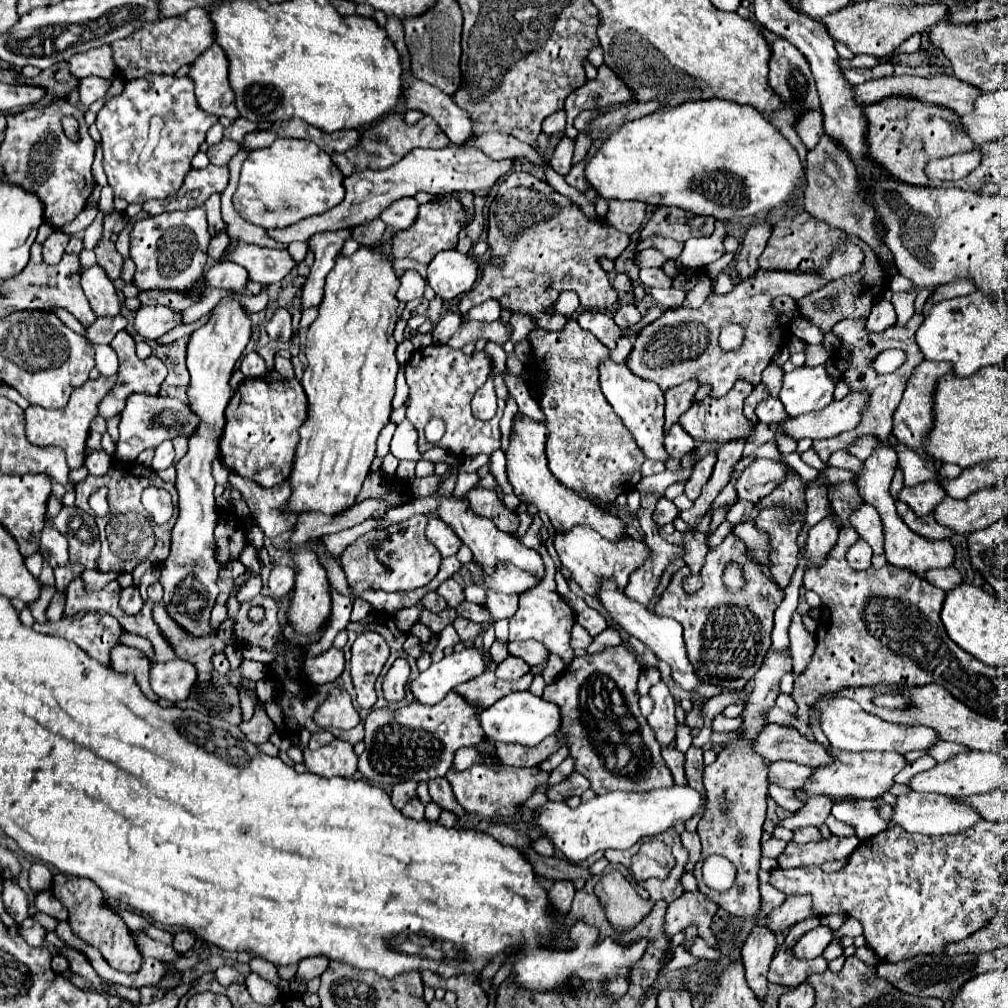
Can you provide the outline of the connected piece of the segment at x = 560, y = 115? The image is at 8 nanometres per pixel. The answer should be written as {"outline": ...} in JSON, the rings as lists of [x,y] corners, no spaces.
{"outline":[[[557,111],[555,115],[549,115],[543,121],[543,133],[545,135],[559,135],[565,131],[565,111]]]}

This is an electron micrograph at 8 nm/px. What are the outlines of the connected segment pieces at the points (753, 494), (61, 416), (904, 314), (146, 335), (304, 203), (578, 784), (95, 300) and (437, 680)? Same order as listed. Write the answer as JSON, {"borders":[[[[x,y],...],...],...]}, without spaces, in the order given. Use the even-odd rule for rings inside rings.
{"borders":[[[[771,459],[753,461],[735,479],[737,497],[751,503],[761,501],[783,481],[783,475],[787,473],[783,465],[785,465],[783,461],[771,461]]],[[[99,377],[97,381],[89,379],[87,383],[83,383],[83,387],[75,389],[71,393],[71,399],[69,399],[67,407],[63,407],[59,411],[51,411],[51,409],[45,409],[45,407],[35,407],[35,405],[27,407],[25,409],[25,435],[27,435],[27,441],[37,445],[37,447],[57,445],[65,451],[69,469],[83,467],[85,441],[89,437],[89,423],[95,419],[97,407],[101,403],[101,399],[111,391],[113,383],[115,383],[115,377],[111,377],[111,379]]],[[[901,291],[901,293],[893,293],[891,297],[891,303],[897,311],[897,323],[899,325],[905,325],[907,323],[907,317],[913,317],[915,313],[915,307],[913,307],[913,301],[915,301],[915,295],[917,291]]],[[[139,307],[135,313],[135,331],[143,339],[157,339],[169,329],[181,325],[181,315],[169,307]]],[[[277,139],[269,147],[255,149],[247,155],[241,167],[239,187],[233,195],[233,205],[245,221],[259,227],[289,227],[305,217],[319,215],[339,205],[345,195],[341,181],[341,171],[313,141]]],[[[571,773],[565,781],[561,781],[557,785],[551,785],[547,789],[547,797],[551,801],[565,801],[573,795],[581,795],[585,789],[589,789],[589,781],[579,773]]],[[[91,265],[81,271],[81,289],[89,299],[89,305],[97,317],[119,315],[121,301],[115,293],[113,283],[99,265]]],[[[467,647],[461,653],[445,655],[439,663],[431,663],[427,671],[419,673],[419,677],[411,681],[409,689],[415,695],[417,703],[435,705],[447,695],[447,691],[481,675],[485,669],[487,661],[481,649]]]]}

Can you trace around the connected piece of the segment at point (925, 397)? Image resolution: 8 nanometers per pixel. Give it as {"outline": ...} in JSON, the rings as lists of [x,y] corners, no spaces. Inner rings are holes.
{"outline":[[[923,361],[915,367],[915,371],[911,373],[911,377],[907,379],[907,387],[903,391],[901,403],[897,405],[895,413],[893,413],[893,435],[903,441],[905,445],[909,445],[913,451],[917,451],[917,455],[921,455],[923,459],[929,459],[927,455],[923,455],[923,439],[927,437],[927,431],[931,431],[931,423],[933,423],[933,391],[935,391],[935,383],[939,377],[951,373],[951,365],[949,363],[937,363],[937,361]]]}

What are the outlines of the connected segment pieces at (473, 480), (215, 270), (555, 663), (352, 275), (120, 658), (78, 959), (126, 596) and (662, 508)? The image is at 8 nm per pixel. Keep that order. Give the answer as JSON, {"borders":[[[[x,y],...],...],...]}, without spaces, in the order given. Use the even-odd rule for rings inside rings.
{"borders":[[[[459,473],[457,476],[455,488],[453,490],[453,495],[457,497],[461,497],[466,494],[469,489],[476,486],[479,482],[480,478],[478,475],[473,473]]],[[[217,261],[205,271],[205,281],[209,287],[241,291],[247,283],[247,271],[243,271],[243,267],[231,261]]],[[[551,655],[551,657],[547,659],[541,675],[543,675],[545,683],[553,683],[553,681],[563,673],[563,669],[565,669],[565,663],[563,663],[557,655]]],[[[359,245],[353,255],[347,257],[339,253],[335,257],[335,267],[327,275],[325,297],[319,305],[319,315],[307,331],[307,369],[301,383],[309,399],[309,417],[299,429],[301,441],[297,445],[293,471],[289,475],[293,495],[287,503],[287,511],[319,511],[325,515],[337,515],[347,511],[359,495],[359,489],[375,457],[377,435],[389,421],[391,399],[395,395],[395,375],[399,371],[395,357],[397,341],[393,337],[399,307],[395,297],[397,287],[399,279],[393,271],[393,259],[389,251]]],[[[119,643],[119,647],[115,647],[115,651],[111,651],[111,667],[115,671],[129,671],[135,675],[137,685],[141,687],[143,695],[151,701],[157,701],[159,697],[153,693],[153,689],[149,687],[149,659],[139,651],[139,649],[131,649]]],[[[67,949],[67,953],[65,951],[59,951],[59,953],[63,953],[69,959],[69,967],[73,969],[73,973],[79,973],[87,981],[91,981],[97,989],[103,989],[103,985],[99,981],[99,975],[95,973],[95,969],[91,967],[91,963],[77,949]]],[[[127,587],[121,591],[121,601],[119,601],[121,609],[127,613],[127,615],[137,615],[143,607],[143,599],[139,595],[139,589],[137,587]]],[[[659,499],[659,505],[657,505],[657,509],[655,509],[655,513],[653,513],[653,521],[657,523],[657,525],[665,525],[665,523],[673,523],[675,519],[679,517],[679,511],[677,511],[677,507],[673,505],[673,501],[669,501],[669,499]]]]}

